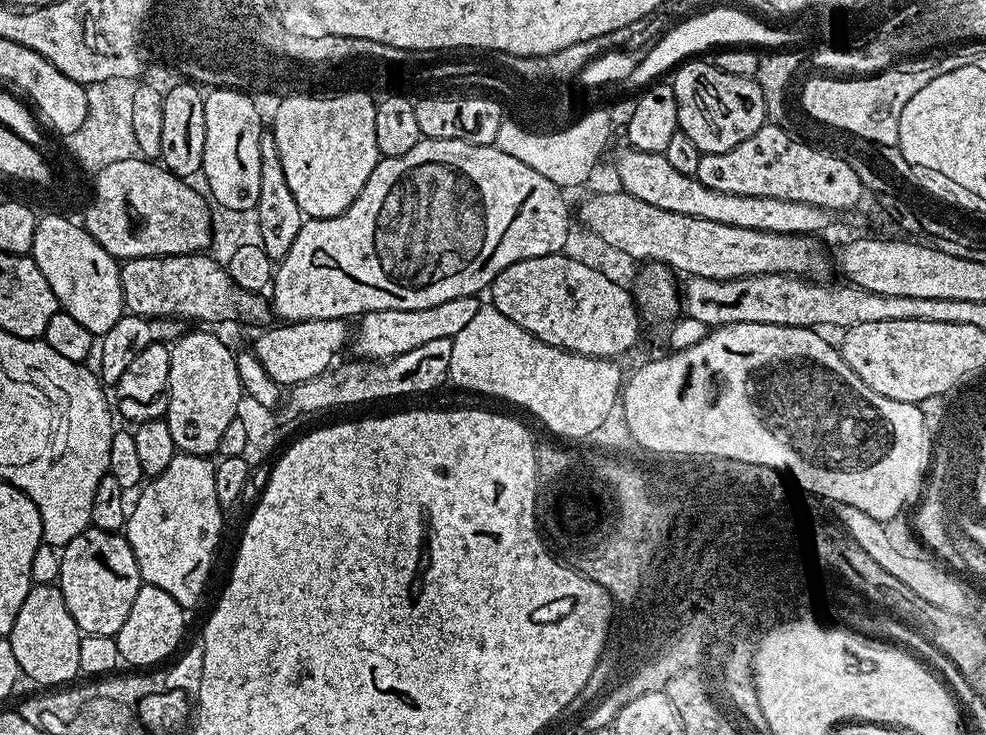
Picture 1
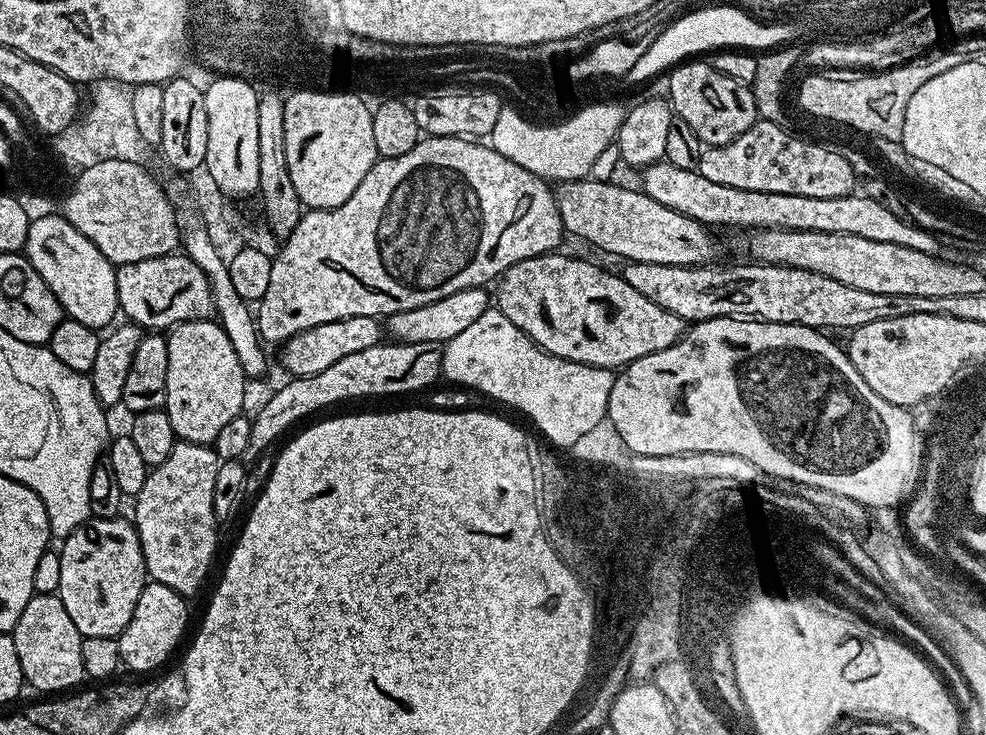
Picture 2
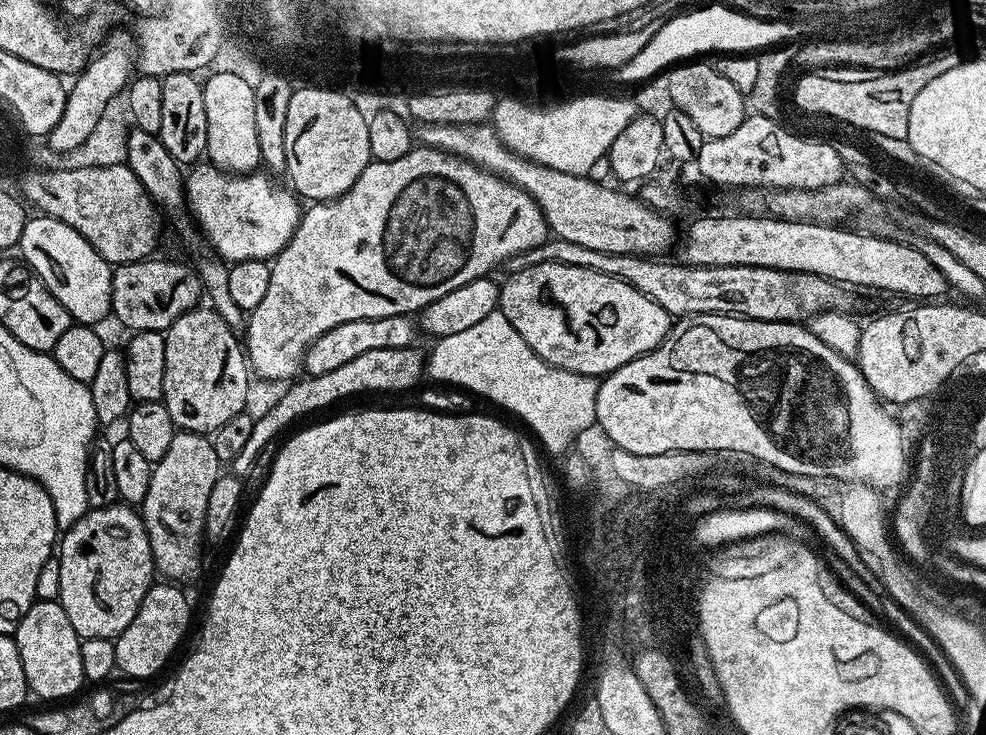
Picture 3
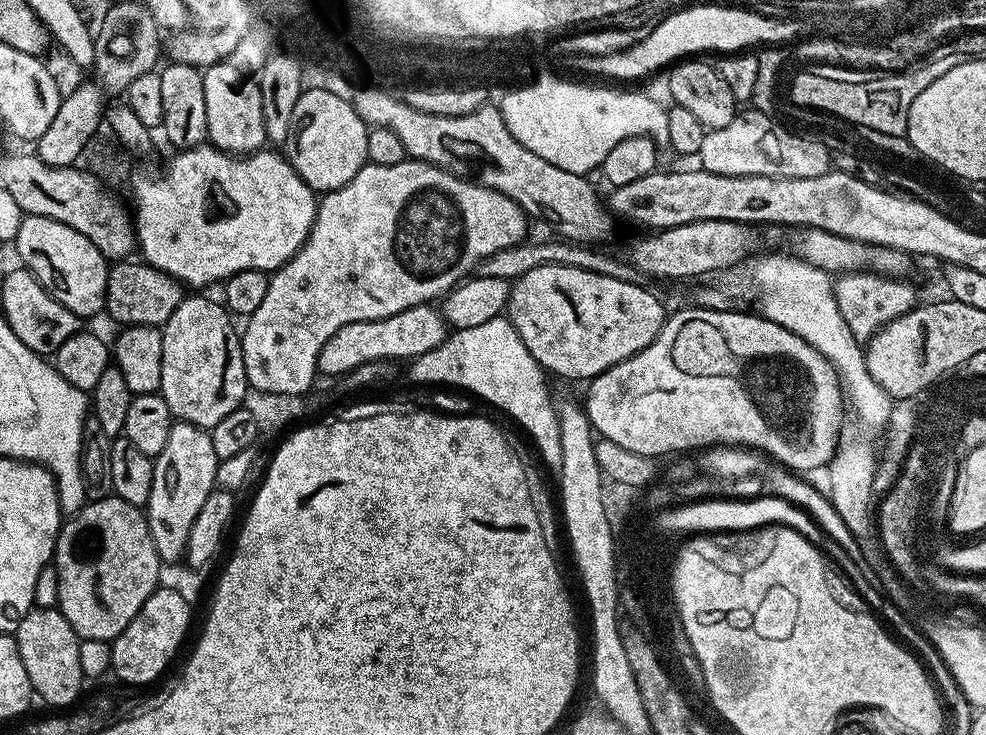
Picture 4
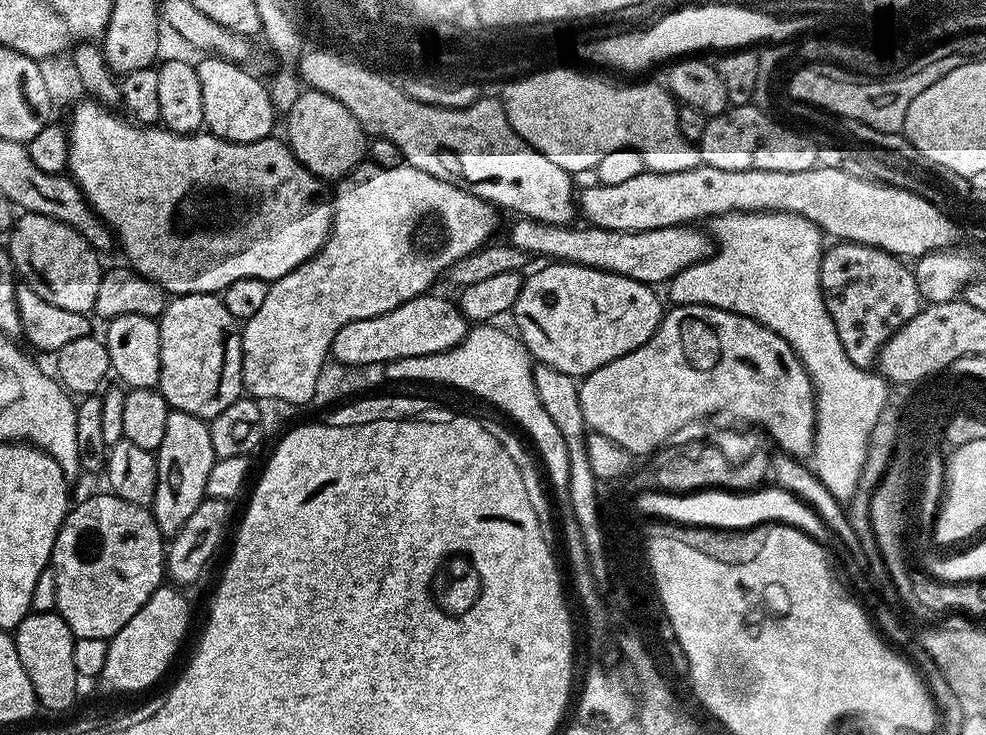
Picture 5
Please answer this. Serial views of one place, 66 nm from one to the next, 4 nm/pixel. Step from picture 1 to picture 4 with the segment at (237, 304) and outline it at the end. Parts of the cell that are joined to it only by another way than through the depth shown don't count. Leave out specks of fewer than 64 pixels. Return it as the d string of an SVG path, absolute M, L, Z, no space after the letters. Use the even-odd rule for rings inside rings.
M117 261L108 269L105 313L120 326L162 326L184 301L185 285L170 274L141 261Z

